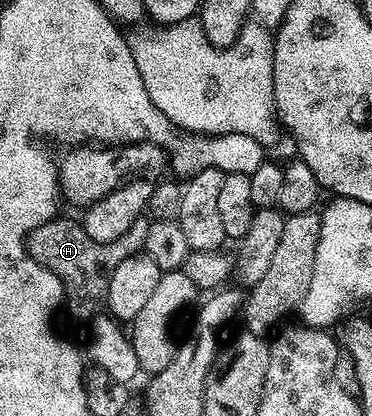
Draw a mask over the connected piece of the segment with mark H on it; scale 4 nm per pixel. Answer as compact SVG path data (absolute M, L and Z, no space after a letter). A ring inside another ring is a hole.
M146 217L138 219L124 233L124 237L116 237L116 241L111 243L101 243L92 241L92 237L88 237L81 222L74 220L73 223L70 219L62 218L50 219L47 223L41 223L36 230L29 232L24 251L29 258L35 259L39 265L56 273L56 277L60 277L68 307L70 303L71 313L90 317L103 306L108 272L116 265L120 265L124 257L137 255L145 248L146 234L151 220Z

